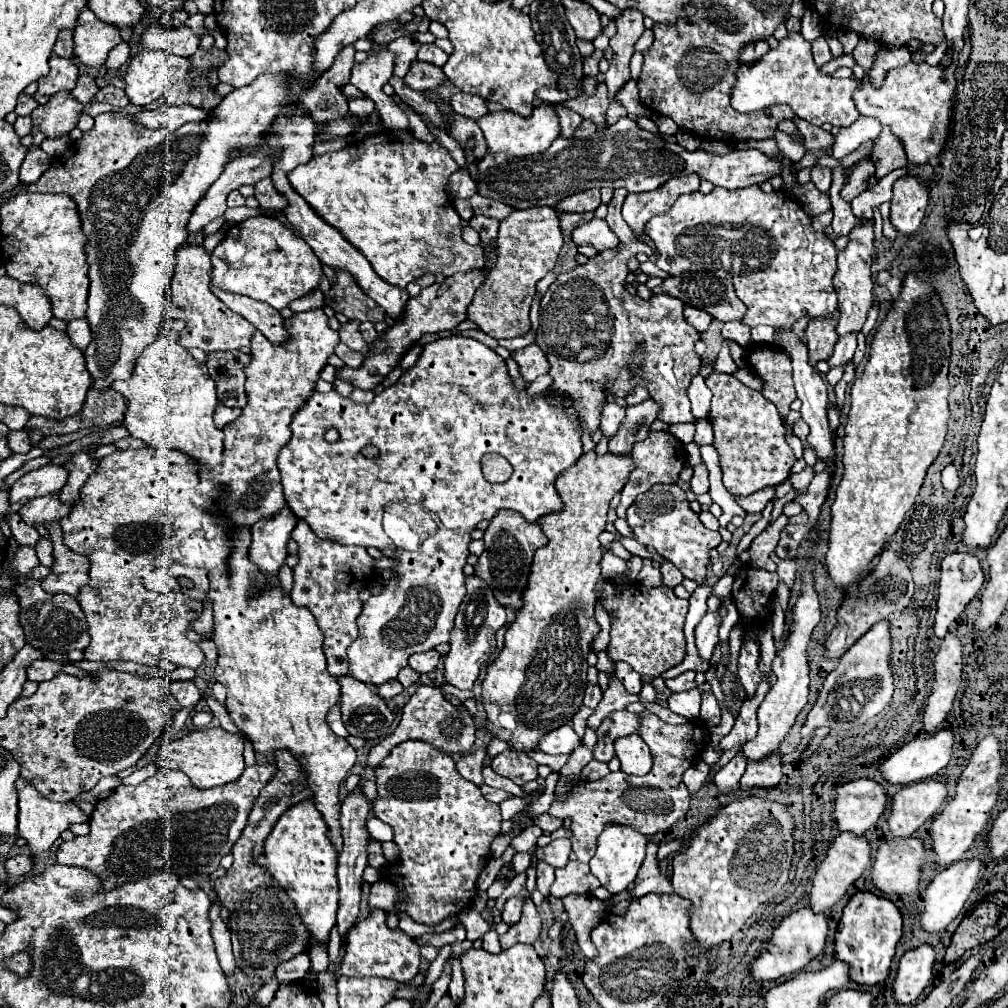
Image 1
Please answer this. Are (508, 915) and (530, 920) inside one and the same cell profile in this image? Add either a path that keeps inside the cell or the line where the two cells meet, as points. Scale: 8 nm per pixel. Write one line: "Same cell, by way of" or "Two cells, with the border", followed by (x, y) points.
Two cells, with the border (510, 926), (513, 926), (514, 924), (517, 924), (520, 921), (525, 899), (527, 899), (527, 897), (530, 896)

